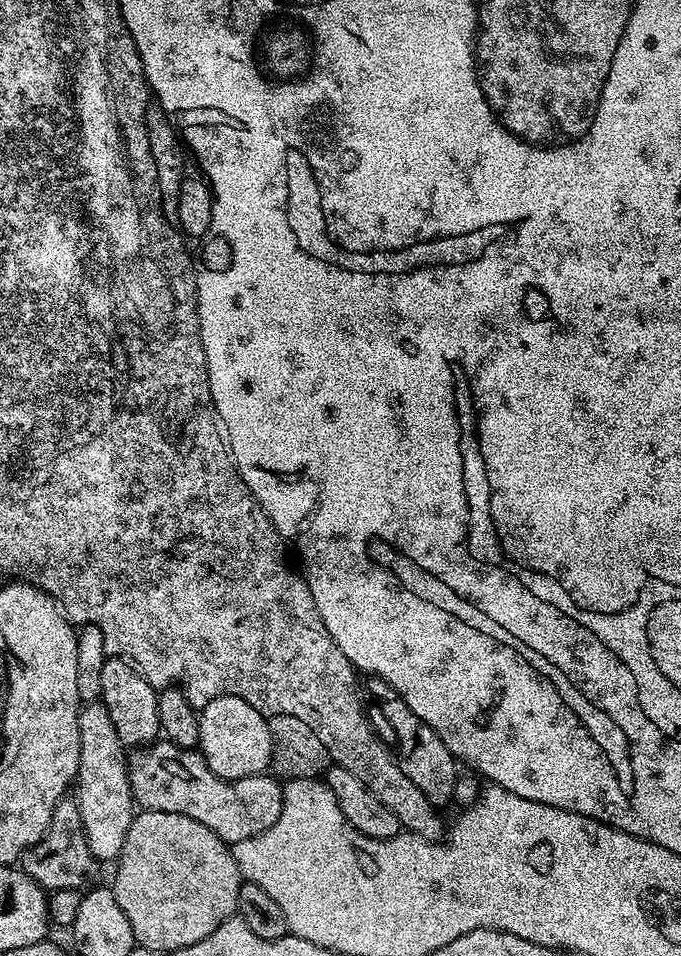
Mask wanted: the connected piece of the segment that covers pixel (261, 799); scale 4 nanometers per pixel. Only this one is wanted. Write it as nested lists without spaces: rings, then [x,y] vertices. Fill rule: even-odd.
[[[163,738],[137,747],[133,752],[136,753],[128,756],[128,781],[132,787],[132,799],[141,809],[194,818],[194,822],[202,822],[202,826],[214,830],[214,834],[218,834],[218,838],[222,838],[229,846],[270,830],[270,826],[278,822],[278,814],[282,814],[284,790],[275,775],[261,774],[247,776],[241,780],[223,780],[218,778],[218,774],[214,774],[214,770],[210,770],[210,766],[206,766],[199,751],[180,748]]]

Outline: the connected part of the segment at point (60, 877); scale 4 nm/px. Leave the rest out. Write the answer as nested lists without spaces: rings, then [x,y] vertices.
[[[65,798],[58,802],[44,839],[39,840],[20,857],[18,867],[41,888],[53,892],[71,888],[83,889],[89,883],[87,880],[98,867],[98,861],[88,845],[86,830],[82,826],[82,814],[78,814],[75,799]]]

